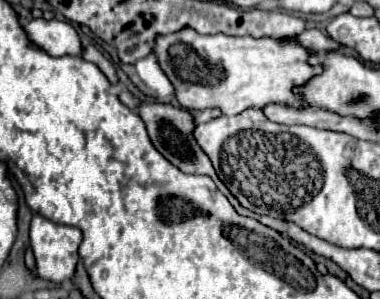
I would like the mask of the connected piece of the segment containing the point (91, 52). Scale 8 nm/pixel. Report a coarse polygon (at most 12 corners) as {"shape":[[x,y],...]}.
{"shape":[[87,46],[83,58],[93,62],[111,84],[117,84],[113,64],[95,48]]}

